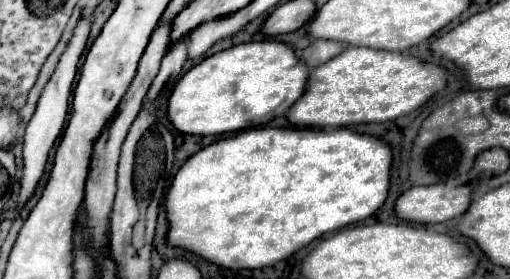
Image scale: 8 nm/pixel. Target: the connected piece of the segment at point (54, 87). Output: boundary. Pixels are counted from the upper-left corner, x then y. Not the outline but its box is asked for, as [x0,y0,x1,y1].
[16,21,90,209]

